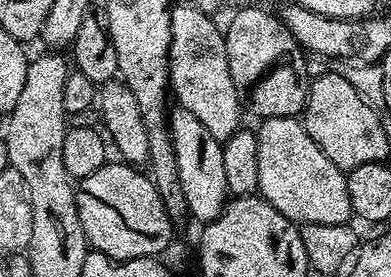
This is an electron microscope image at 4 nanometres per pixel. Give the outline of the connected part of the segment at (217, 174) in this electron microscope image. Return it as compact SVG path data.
M179 106L171 109L168 117L168 129L172 131L172 145L174 146L174 158L178 162L178 182L182 182L182 191L185 194L186 206L188 207L188 216L193 220L200 220L201 225L209 224L214 218L218 218L218 214L228 203L230 193L226 186L226 169L222 163L223 143L214 138L214 134L210 134L210 130L206 130L206 126L202 126L202 122L198 122L198 118L194 118L194 114L190 114L190 110Z

